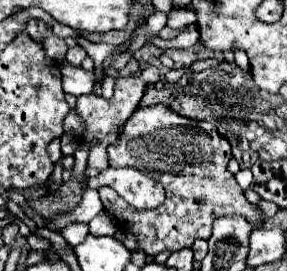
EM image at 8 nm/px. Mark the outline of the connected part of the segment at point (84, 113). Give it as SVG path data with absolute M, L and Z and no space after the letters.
M151 66L147 68L145 72L141 72L139 76L131 76L131 78L117 78L115 82L115 94L111 100L105 100L103 96L95 96L95 94L85 94L85 96L79 96L77 98L77 114L85 120L87 124L87 132L85 134L95 134L97 136L97 142L109 134L111 130L117 130L121 132L125 120L133 114L133 110L139 106L141 98L143 98L143 92L145 92L145 86L147 84L155 84L161 80L161 74L159 74L159 68Z

